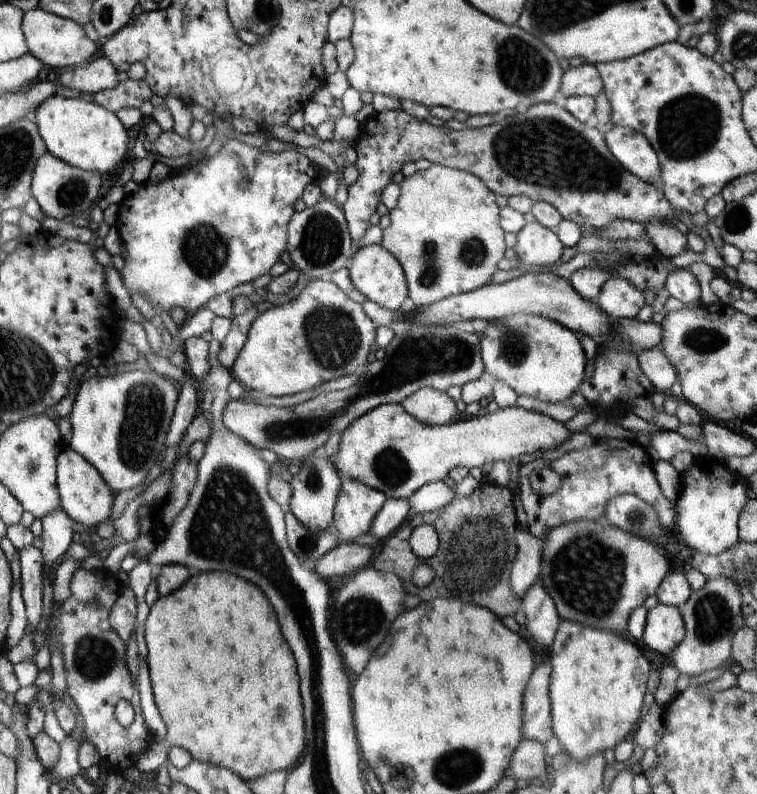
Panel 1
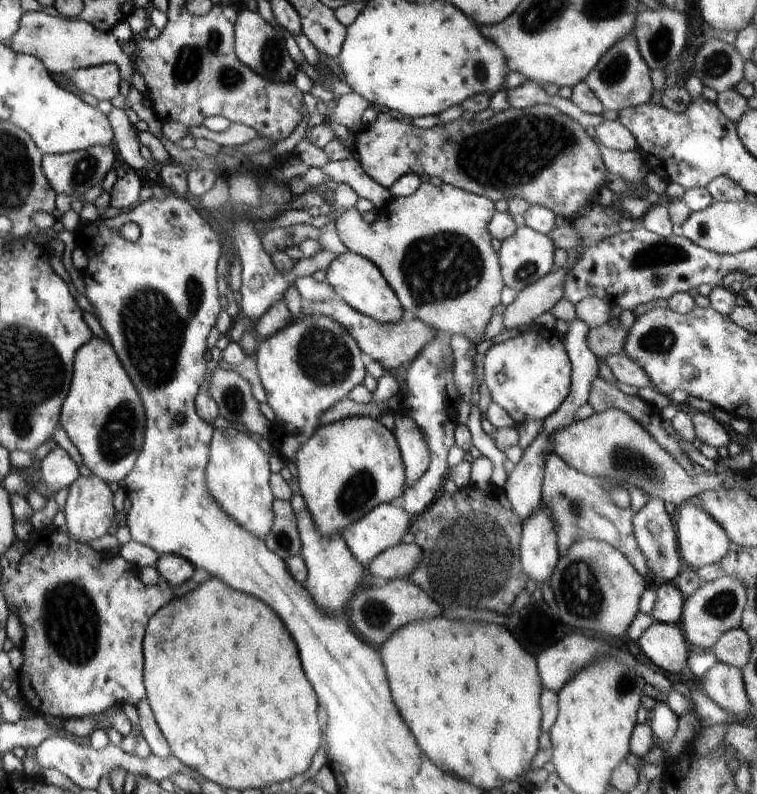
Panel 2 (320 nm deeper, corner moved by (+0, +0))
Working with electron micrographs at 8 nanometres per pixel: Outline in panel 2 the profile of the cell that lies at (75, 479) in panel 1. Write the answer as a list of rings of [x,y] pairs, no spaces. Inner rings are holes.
[[[79,475],[76,478],[76,481],[69,487],[68,498],[63,511],[68,532],[70,532],[70,536],[74,541],[87,543],[108,534],[108,530],[110,530],[116,516],[113,496],[114,492],[98,476]]]

